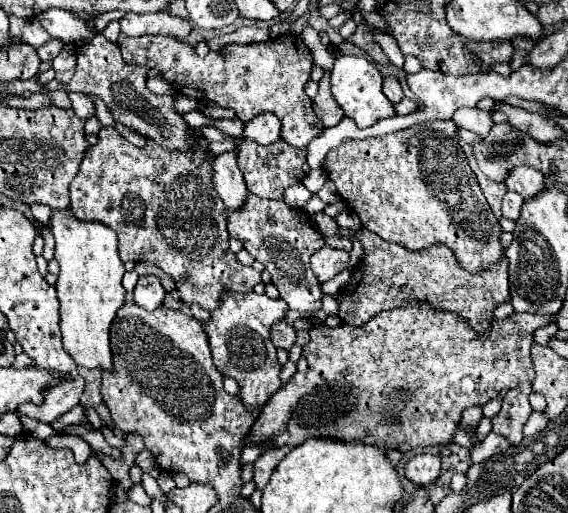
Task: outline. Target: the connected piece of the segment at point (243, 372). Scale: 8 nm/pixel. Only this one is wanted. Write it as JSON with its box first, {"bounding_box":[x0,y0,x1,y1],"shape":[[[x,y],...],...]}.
{"bounding_box":[205,293,289,407],"shape":[[[229,293],[229,297],[225,297],[225,301],[221,301],[221,305],[211,313],[211,319],[205,321],[205,333],[209,335],[217,369],[241,383],[239,397],[249,407],[263,407],[267,399],[281,387],[281,365],[277,363],[269,331],[273,323],[285,319],[287,311],[289,307],[283,299],[269,299],[267,295],[257,293]]]}

